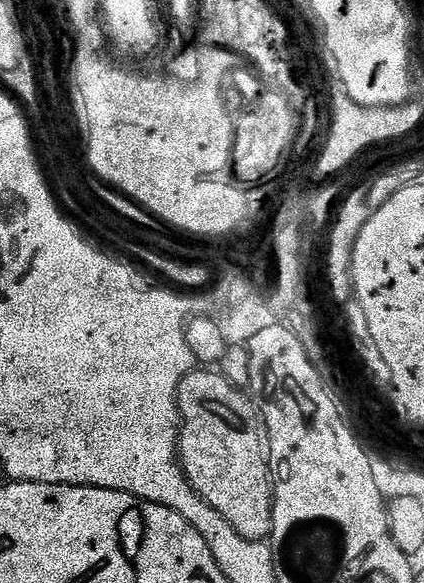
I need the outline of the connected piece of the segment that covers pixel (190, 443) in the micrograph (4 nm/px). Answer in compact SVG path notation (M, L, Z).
M192 370L179 384L178 401L177 463L185 478L241 538L266 541L271 535L275 501L273 469L268 464L268 445L253 415L252 401L215 370Z

